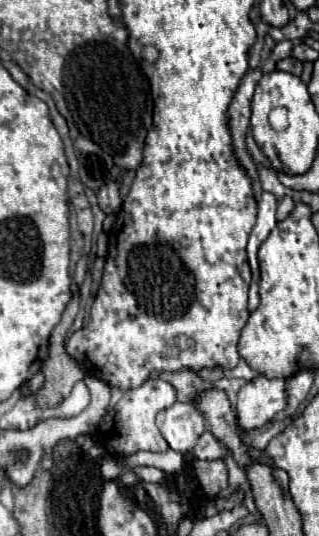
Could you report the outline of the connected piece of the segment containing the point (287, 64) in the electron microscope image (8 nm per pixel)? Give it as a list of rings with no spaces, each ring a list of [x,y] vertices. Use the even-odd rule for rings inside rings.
[[[294,56],[284,58],[284,60],[278,60],[278,62],[276,62],[276,68],[278,68],[278,70],[284,70],[284,72],[292,72],[292,74],[296,74],[296,76],[300,76],[300,72],[302,72],[302,64],[300,64]]]

